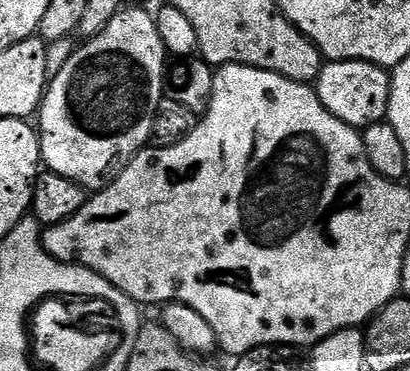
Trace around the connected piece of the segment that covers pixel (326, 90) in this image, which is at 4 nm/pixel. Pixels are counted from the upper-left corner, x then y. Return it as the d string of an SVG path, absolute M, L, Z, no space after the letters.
M359 59L339 63L330 61L318 75L316 90L328 113L340 117L340 121L344 121L349 127L365 129L387 118L390 109L390 77L391 72L387 68Z

